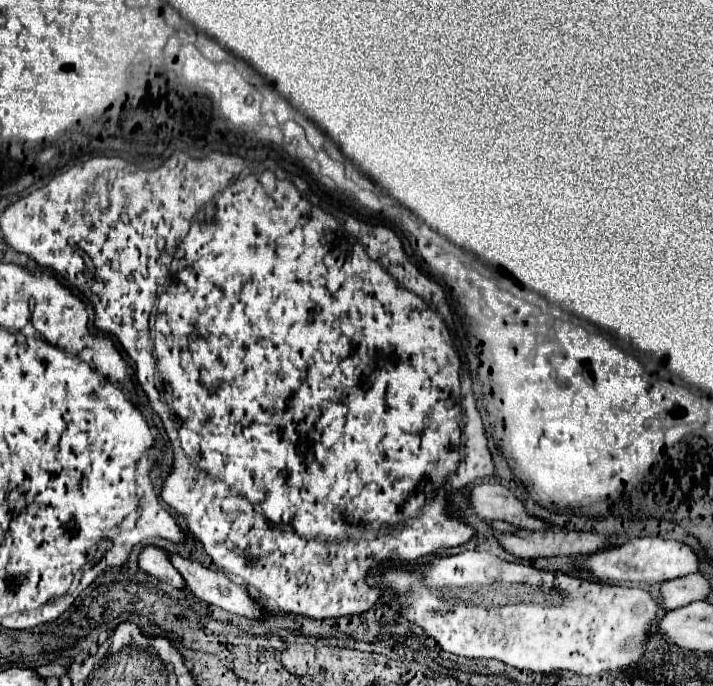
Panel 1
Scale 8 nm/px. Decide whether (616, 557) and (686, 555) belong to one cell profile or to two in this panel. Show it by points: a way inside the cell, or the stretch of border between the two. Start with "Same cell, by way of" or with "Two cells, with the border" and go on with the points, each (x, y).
Same cell, by way of (628, 558)

